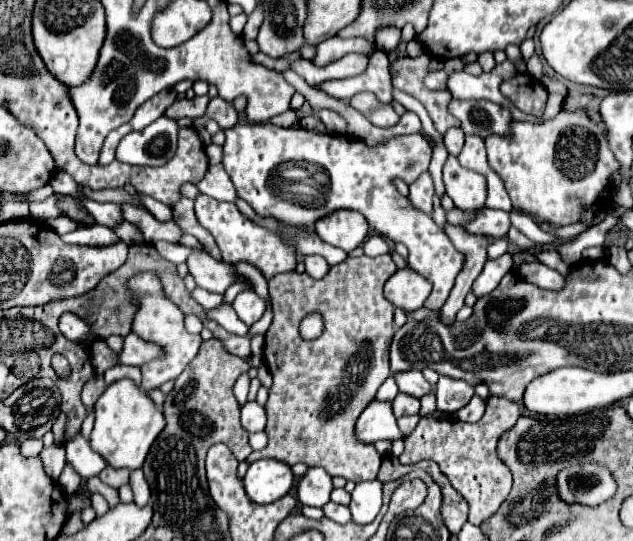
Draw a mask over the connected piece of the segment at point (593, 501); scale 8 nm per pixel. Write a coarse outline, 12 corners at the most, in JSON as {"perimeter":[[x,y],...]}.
{"perimeter":[[585,462],[557,476],[565,502],[599,506],[615,494],[607,468]]}

